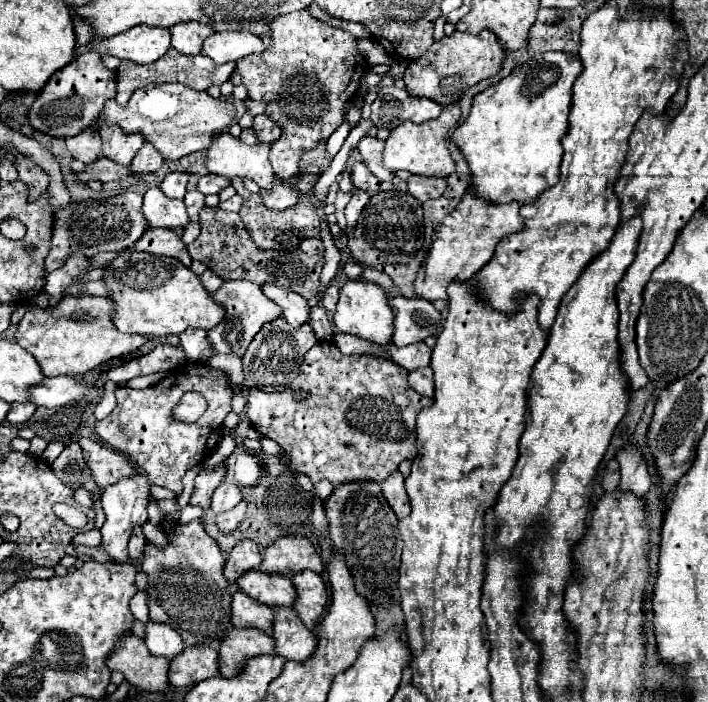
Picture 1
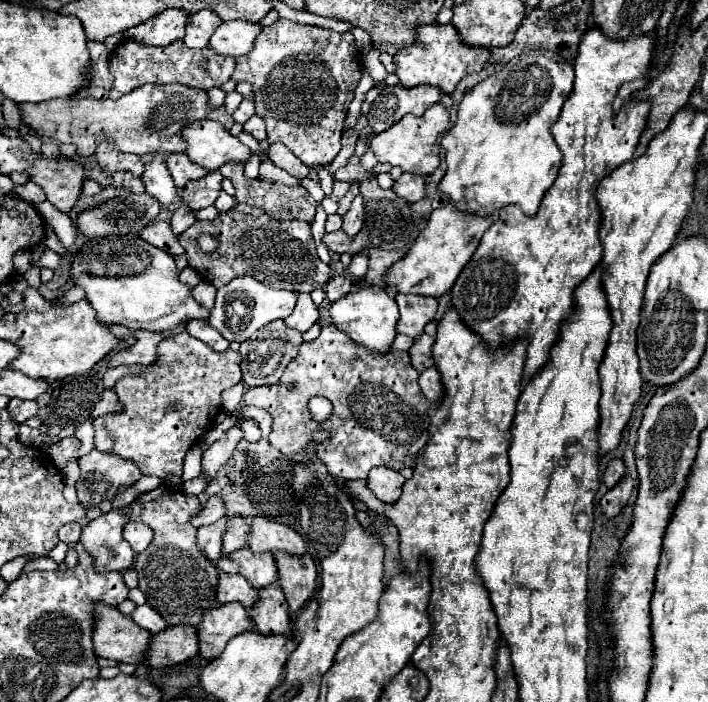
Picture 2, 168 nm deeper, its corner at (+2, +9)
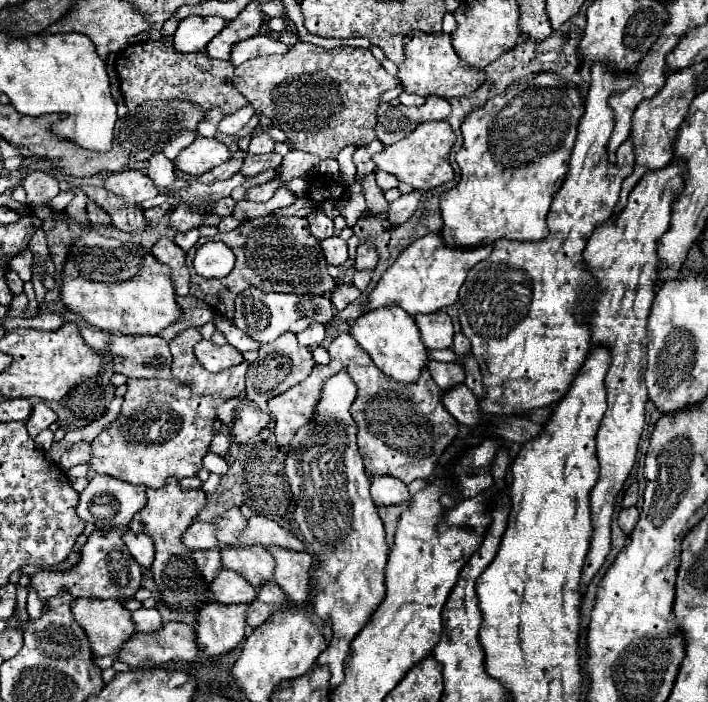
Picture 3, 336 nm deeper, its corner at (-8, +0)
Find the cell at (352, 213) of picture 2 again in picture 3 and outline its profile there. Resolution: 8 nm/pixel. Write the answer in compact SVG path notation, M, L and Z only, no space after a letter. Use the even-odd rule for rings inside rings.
M368 241L362 243L358 247L358 251L356 251L356 263L354 263L354 267L358 271L364 271L364 269L374 269L376 263L378 263L378 253L374 251L374 245L368 243Z

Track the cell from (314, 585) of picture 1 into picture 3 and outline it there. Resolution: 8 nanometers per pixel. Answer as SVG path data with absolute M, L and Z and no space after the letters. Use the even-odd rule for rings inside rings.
M270 545L266 549L276 559L274 581L282 587L282 591L292 599L294 605L306 605L310 595L308 581L312 557L306 551L292 551L278 545Z

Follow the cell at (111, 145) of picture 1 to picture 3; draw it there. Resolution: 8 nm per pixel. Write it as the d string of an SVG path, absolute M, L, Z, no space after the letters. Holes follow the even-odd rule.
M120 171L120 173L110 173L104 181L104 187L122 197L128 205L140 205L146 199L152 199L158 195L158 189L154 181L140 173L140 171Z

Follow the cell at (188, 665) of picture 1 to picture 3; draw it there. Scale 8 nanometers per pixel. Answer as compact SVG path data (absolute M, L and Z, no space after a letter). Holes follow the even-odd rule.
M170 621L158 633L136 633L126 645L122 645L122 653L118 653L118 661L138 667L160 667L170 661L194 661L198 655L194 629L186 623Z

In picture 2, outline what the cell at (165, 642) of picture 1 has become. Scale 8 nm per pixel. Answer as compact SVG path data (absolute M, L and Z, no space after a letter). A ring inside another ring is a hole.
M148 604L138 606L136 612L132 612L132 620L134 620L138 626L146 628L150 634L164 632L164 626L168 626L166 620L164 620L156 610L152 610Z

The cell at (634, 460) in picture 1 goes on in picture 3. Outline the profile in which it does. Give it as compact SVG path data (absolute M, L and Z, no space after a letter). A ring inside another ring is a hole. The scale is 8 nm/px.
M636 507L624 509L624 511L620 513L620 517L618 517L618 525L620 525L620 529L622 529L626 535L634 529L636 521L638 521L638 511L636 511Z

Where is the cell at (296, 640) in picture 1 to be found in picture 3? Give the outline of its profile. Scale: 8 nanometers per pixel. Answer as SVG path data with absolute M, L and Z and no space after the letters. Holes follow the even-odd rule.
M268 581L266 585L260 587L260 591L256 593L256 599L248 605L248 613L246 613L246 623L256 629L260 627L274 611L282 609L288 603L288 597L282 589L278 589L278 585L274 581Z

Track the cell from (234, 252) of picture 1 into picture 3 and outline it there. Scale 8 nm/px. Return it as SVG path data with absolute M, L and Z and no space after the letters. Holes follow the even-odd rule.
M266 215L260 219L244 221L234 231L216 233L214 237L200 237L198 245L208 243L210 239L226 243L236 255L234 271L224 279L206 279L196 275L192 267L192 259L196 249L190 249L186 255L186 265L190 269L190 295L204 301L218 315L226 319L234 319L234 297L248 289L258 287L262 291L280 291L280 293L296 293L296 295L324 295L336 287L334 279L328 275L328 265L322 255L322 247L316 237L312 237L308 229L308 221L304 217L274 217Z

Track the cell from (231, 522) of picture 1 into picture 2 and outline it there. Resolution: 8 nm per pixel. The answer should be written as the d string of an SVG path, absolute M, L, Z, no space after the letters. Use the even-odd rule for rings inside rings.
M228 516L220 518L216 524L198 528L198 546L212 562L216 562L222 556L222 536L226 524L228 524Z

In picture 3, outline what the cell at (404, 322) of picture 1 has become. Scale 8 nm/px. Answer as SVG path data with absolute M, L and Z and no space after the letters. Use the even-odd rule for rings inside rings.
M436 311L430 315L418 315L416 325L422 333L422 341L428 349L450 349L452 347L452 319L446 311Z

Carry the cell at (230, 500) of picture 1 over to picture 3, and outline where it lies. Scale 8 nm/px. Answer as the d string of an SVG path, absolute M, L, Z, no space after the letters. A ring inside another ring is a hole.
M192 523L186 531L184 531L184 545L190 551L198 551L198 549L214 549L218 545L218 539L214 535L216 527L212 523Z

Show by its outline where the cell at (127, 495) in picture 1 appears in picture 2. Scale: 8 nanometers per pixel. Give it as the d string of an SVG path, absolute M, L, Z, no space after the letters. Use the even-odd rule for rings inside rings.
M114 508L84 526L80 542L94 556L98 572L124 572L132 566L134 552L122 536L126 524L128 516L124 510Z

